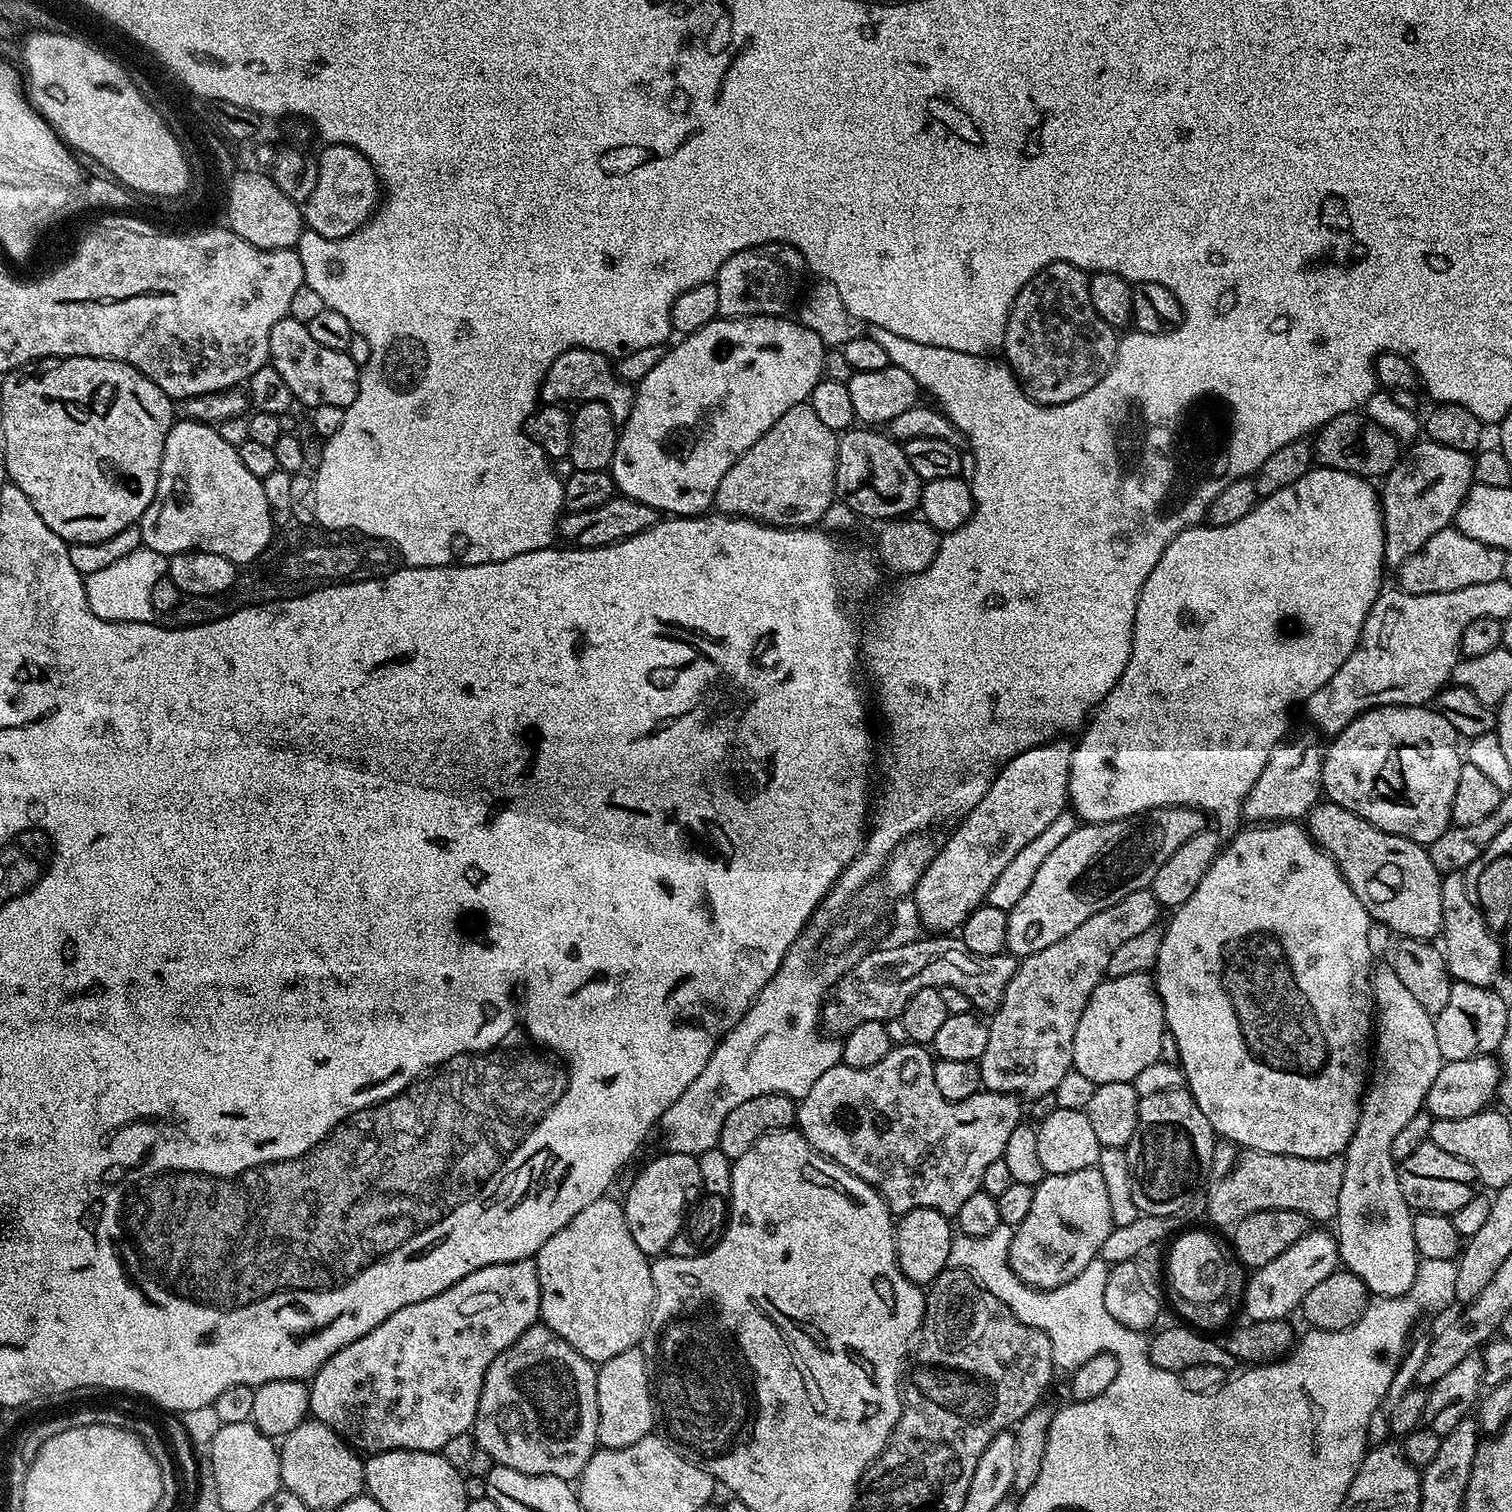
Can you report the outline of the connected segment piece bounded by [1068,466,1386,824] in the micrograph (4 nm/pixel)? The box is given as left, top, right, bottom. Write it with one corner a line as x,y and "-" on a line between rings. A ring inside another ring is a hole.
1314,466
1302,474
1298,482
1257,499
1254,510
1238,518
1238,522
1230,522
1226,526
1187,528
1166,546
1162,558
1158,558
1158,566
1150,570
1150,578
1146,578
1146,586
1142,586
1140,591
1126,670
1122,670
1122,678
1118,678
1110,694
1100,701
1083,729
1084,737
1075,741
1072,749
1068,802
1071,811
1083,823
1105,824
1127,816
1139,816
1151,808
1194,808
1205,814
1211,813
1212,808
1213,817
1222,822
1237,823
1238,810
1243,809
1246,794
1250,794
1250,788
1258,782
1258,774
1262,774
1266,767
1272,749
1289,735
1288,711
1295,704
1303,705
1314,690
1326,686
1326,682
1338,674
1338,666
1350,658
1360,643
1366,618
1381,594
1380,583
1386,573
1384,514
1380,507
1381,493
1377,489
1375,492
1368,484
1371,483
1365,477

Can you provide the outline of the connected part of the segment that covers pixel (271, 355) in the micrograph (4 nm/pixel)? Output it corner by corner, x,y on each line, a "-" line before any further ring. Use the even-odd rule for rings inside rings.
287,315
284,319
274,322
274,330
270,330
268,358
272,368
278,370
279,376
285,380
286,386
290,386
293,401
297,405
305,404
305,409
311,410
318,406
338,406
345,409
350,406
350,402
354,402
354,398
358,398
358,386
360,385
358,365
348,357
347,352
329,350
319,342
314,342
314,338
310,338
308,325
298,322
293,316

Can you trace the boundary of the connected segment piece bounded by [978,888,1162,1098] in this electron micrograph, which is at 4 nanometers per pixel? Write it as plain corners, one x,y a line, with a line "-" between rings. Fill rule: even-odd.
1143,888
1134,894
1126,894
1122,902
1086,918
1086,922
1082,922
1078,930
1070,930
1070,934
1066,934
1066,938
1058,938
1054,946
1046,946
1046,950
1038,950
1038,954
1023,957
1017,963
1014,978
1010,978
1006,986
1002,1002
990,1016
989,1041
978,1061
981,1085
987,1091
1006,1092
1017,1098
1031,1098
1055,1092
1058,1082
1062,1082
1064,1075
1073,1071
1074,1030
1078,1030
1078,1018
1082,1018
1082,1010
1086,1010
1090,994
1094,994
1101,980
1105,979
1110,966
1110,954
1114,954
1114,950
1122,946
1122,942
1153,927
1160,915
1162,909
1154,894
1148,888

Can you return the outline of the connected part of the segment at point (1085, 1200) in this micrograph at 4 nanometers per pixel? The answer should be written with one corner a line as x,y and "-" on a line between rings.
1099,1168
1045,1175
1034,1187
1034,1202
1026,1218
1015,1225
1008,1265
1030,1288
1057,1288
1078,1278
1078,1274
1099,1257
1102,1242
1106,1242
1106,1234
1110,1234
1113,1227
1106,1182
1102,1182

